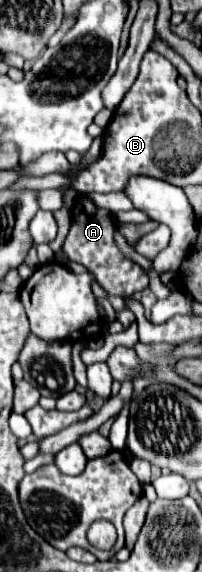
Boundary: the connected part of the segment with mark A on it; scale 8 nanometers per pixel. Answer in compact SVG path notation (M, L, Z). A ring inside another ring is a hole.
M80 194L76 200L76 206L72 208L72 226L62 248L72 262L86 266L96 276L96 282L108 294L130 298L134 292L148 288L148 274L140 264L132 262L122 254L122 250L116 246L114 230L116 230L114 216L108 210L96 206L90 194Z

